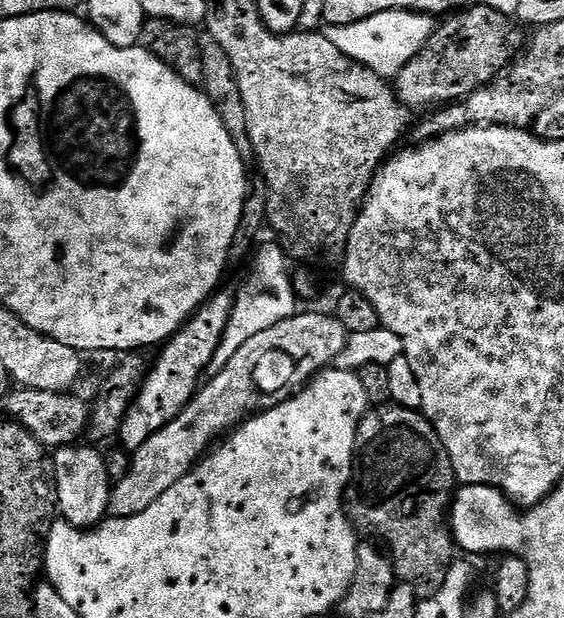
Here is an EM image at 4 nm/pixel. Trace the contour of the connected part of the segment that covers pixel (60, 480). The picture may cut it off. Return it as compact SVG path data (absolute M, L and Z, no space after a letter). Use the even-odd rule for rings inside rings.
M76 445L63 446L51 454L51 477L57 492L57 508L60 517L81 532L100 527L109 514L111 483L106 459L93 450L77 450Z

